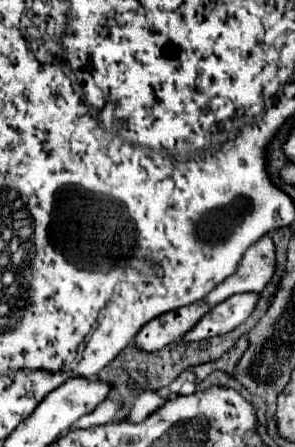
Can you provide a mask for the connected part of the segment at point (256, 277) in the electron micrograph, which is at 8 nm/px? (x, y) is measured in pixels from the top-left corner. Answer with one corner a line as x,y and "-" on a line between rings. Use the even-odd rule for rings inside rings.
267,235
259,241
255,241
243,253
243,257
237,265
237,271
231,277
227,277
225,281
221,281
211,293
207,293
203,303
213,307
237,293
263,291
265,285
269,283
269,279
273,277
273,267
275,267
275,247
273,247
271,237

